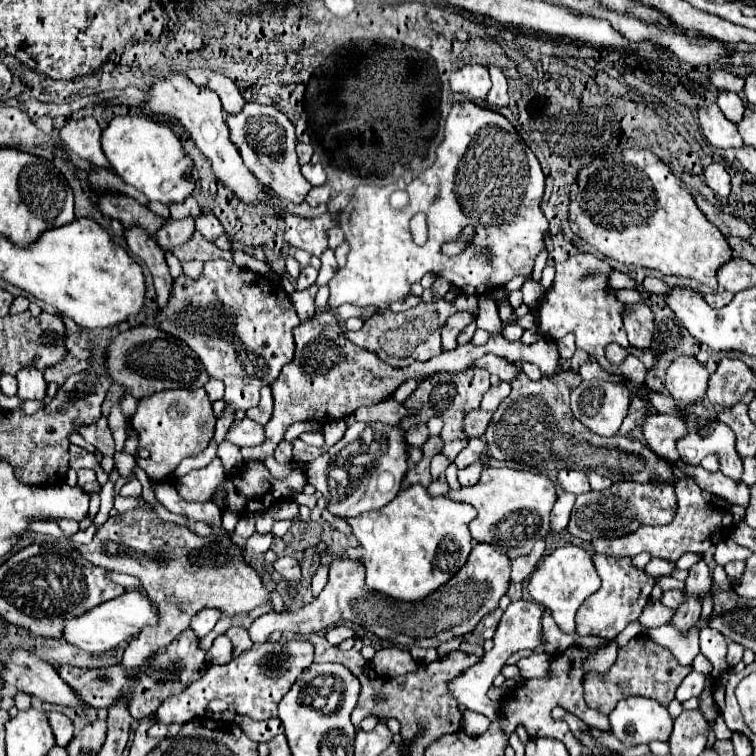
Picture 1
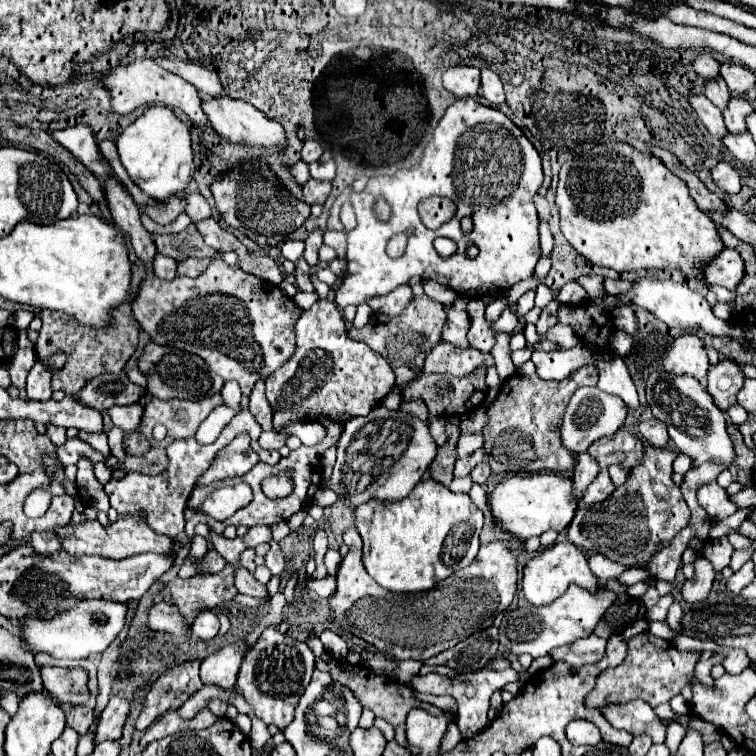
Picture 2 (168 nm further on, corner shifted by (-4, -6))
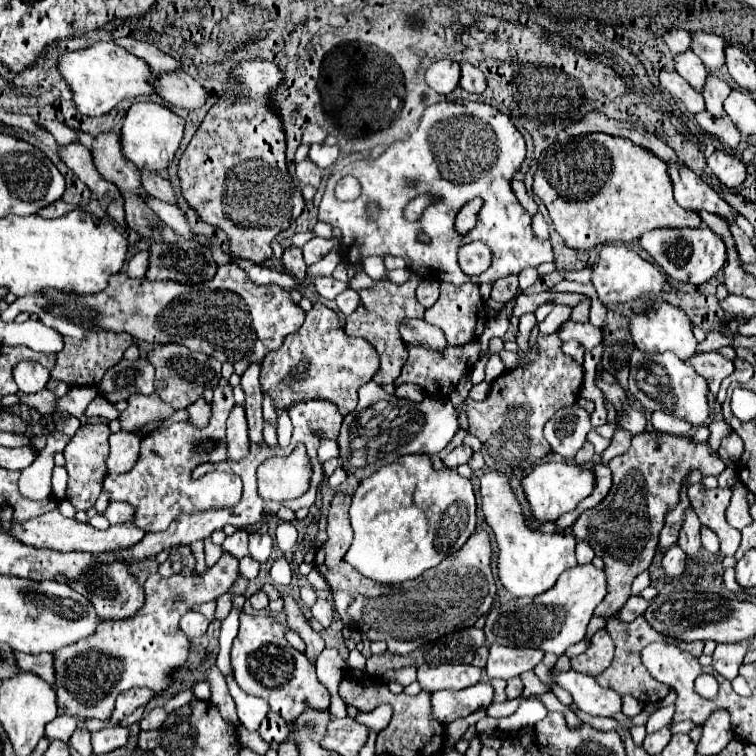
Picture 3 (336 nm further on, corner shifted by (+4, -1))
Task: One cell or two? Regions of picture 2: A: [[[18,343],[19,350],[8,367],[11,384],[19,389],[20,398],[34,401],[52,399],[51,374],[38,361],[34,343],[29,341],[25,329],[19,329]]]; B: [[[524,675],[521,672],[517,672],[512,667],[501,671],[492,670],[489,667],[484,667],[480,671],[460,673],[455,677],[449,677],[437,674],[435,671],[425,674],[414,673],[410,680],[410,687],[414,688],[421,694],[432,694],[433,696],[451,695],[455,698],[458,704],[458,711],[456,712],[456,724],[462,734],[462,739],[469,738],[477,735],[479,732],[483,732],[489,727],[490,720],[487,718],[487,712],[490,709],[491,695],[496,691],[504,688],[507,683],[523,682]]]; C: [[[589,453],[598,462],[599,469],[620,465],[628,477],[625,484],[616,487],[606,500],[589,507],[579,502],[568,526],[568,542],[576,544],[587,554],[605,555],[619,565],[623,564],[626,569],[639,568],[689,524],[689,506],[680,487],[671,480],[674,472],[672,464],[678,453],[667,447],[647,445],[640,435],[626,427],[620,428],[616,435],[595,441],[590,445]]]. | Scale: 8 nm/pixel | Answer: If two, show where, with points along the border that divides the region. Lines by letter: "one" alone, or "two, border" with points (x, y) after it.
A: two, border (38, 361), (28, 370), (24, 382), (24, 392), (28, 398)
B: one
C: two, border (644, 442), (641, 462), (628, 473)

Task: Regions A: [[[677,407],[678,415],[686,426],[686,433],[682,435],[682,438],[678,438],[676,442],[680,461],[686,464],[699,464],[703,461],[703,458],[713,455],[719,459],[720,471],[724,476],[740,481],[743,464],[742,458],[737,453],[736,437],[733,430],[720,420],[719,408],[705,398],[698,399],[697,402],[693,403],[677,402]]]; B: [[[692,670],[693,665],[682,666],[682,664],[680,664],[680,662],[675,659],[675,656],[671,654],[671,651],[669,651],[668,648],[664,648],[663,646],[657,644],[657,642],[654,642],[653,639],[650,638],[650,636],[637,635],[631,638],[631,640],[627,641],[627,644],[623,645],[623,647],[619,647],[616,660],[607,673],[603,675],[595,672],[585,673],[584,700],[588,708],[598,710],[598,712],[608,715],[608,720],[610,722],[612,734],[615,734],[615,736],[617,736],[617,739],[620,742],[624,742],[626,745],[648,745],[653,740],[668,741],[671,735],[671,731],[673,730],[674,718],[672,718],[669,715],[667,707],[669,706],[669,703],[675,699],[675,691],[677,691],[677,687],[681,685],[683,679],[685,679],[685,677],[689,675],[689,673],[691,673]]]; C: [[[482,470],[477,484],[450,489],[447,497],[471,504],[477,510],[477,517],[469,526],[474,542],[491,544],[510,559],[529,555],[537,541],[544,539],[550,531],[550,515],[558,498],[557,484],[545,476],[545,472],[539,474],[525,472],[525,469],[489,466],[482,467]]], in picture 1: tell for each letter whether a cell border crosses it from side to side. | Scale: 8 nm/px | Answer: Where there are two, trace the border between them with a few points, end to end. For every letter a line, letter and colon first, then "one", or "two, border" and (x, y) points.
A: one
B: two, border (666, 707), (644, 695), (629, 695), (623, 698), (608, 715)
C: one

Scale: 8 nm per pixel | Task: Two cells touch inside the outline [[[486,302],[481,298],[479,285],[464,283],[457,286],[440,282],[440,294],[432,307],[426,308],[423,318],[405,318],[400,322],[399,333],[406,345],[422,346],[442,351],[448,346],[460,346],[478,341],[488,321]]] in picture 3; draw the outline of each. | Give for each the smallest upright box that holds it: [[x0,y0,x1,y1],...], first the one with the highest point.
[[423,281,488,346],[398,318,448,351]]

